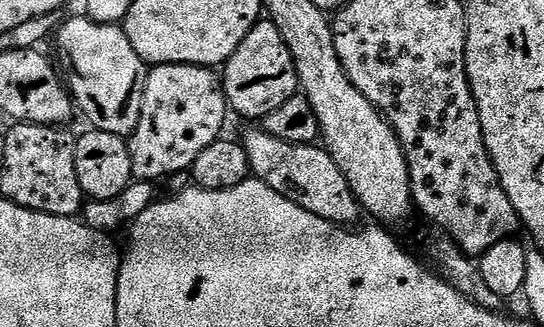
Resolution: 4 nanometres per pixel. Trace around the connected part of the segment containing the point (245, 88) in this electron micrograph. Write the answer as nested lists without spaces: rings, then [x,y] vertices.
[[[261,21],[246,33],[242,45],[234,49],[228,62],[222,67],[222,86],[224,98],[228,100],[229,108],[236,111],[244,119],[264,120],[267,115],[274,113],[290,97],[300,91],[298,73],[294,65],[294,57],[290,57],[290,49],[278,33],[278,29],[270,21]]]

